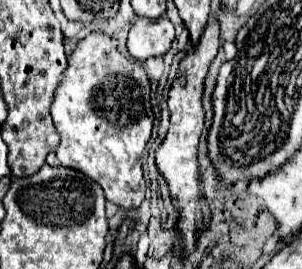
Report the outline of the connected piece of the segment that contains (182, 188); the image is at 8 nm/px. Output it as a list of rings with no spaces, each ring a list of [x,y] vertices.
[[[212,21],[206,25],[198,45],[194,45],[194,49],[180,61],[178,67],[178,75],[168,91],[168,107],[170,107],[170,129],[166,139],[162,141],[162,145],[156,151],[156,165],[160,169],[160,173],[166,177],[168,187],[170,187],[170,195],[172,195],[172,203],[180,215],[178,219],[178,227],[182,229],[182,247],[184,251],[192,251],[194,243],[196,243],[196,233],[200,229],[206,227],[208,223],[208,205],[202,197],[202,191],[198,187],[198,161],[196,161],[196,149],[198,149],[198,139],[202,133],[202,125],[204,125],[204,109],[202,109],[202,87],[204,87],[204,77],[206,71],[212,63],[212,59],[218,53],[218,41],[220,37],[220,27],[218,21]]]

